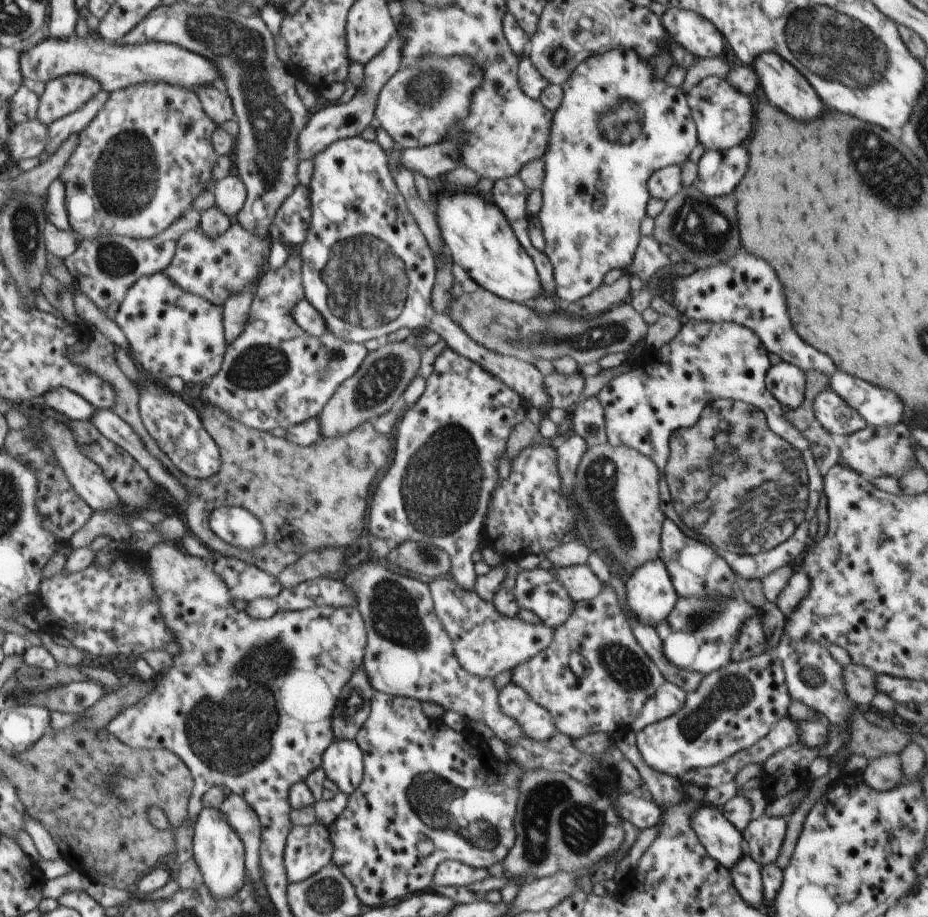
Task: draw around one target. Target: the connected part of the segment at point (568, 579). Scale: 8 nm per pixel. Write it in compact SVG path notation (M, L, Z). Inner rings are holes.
M588 564L553 568L552 572L574 603L594 598L606 585L594 575Z

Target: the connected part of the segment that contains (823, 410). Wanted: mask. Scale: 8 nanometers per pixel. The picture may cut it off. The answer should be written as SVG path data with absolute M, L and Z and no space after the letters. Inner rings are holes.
M832 389L816 396L813 409L816 423L830 434L847 437L868 426L860 413Z

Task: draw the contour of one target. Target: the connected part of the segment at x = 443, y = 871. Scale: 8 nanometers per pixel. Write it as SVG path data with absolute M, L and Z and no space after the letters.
M445 860L438 864L432 883L444 887L463 887L486 877L490 877L487 868L472 868L463 862Z

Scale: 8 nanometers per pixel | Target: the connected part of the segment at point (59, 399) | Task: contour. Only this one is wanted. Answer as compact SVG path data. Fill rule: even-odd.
M54 387L43 394L44 402L70 421L89 421L96 409L85 398L66 387Z

